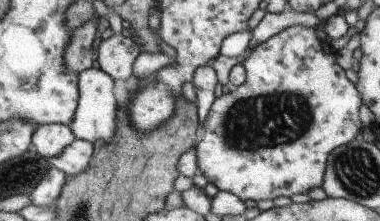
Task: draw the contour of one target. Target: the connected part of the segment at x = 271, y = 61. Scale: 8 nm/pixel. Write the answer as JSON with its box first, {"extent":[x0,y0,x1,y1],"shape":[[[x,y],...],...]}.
{"extent":[196,25,364,202],"shape":[[[295,25],[252,48],[243,62],[246,79],[234,91],[216,98],[196,145],[200,170],[217,190],[253,202],[303,195],[324,181],[329,155],[363,130],[359,108],[364,104],[357,87],[337,64],[337,53],[320,40],[314,28]]]}

